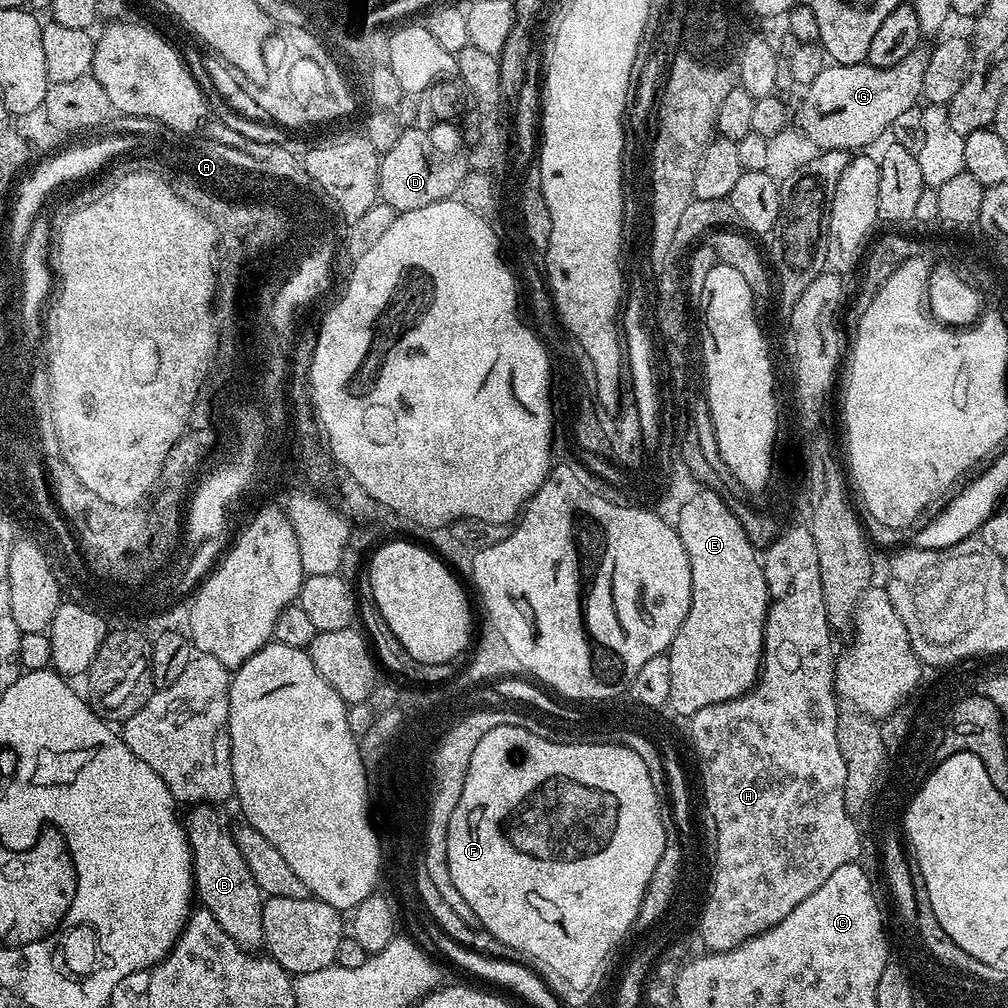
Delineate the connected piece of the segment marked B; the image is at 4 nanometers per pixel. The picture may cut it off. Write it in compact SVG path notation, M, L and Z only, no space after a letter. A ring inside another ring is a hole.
M198 804L189 812L192 813L188 820L186 816L186 831L192 851L192 882L199 903L218 918L218 926L222 926L222 930L226 930L238 946L249 950L263 949L262 910L265 897L238 850L235 835L224 829L215 807Z

